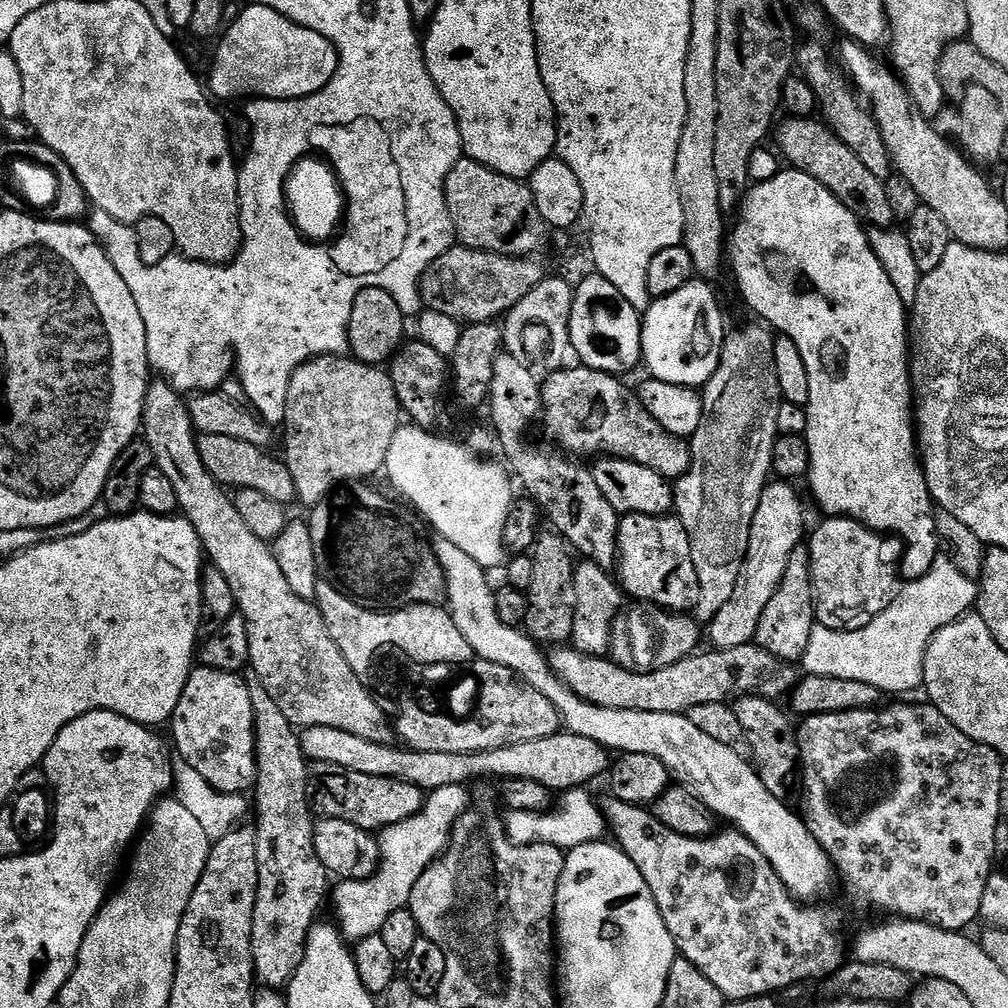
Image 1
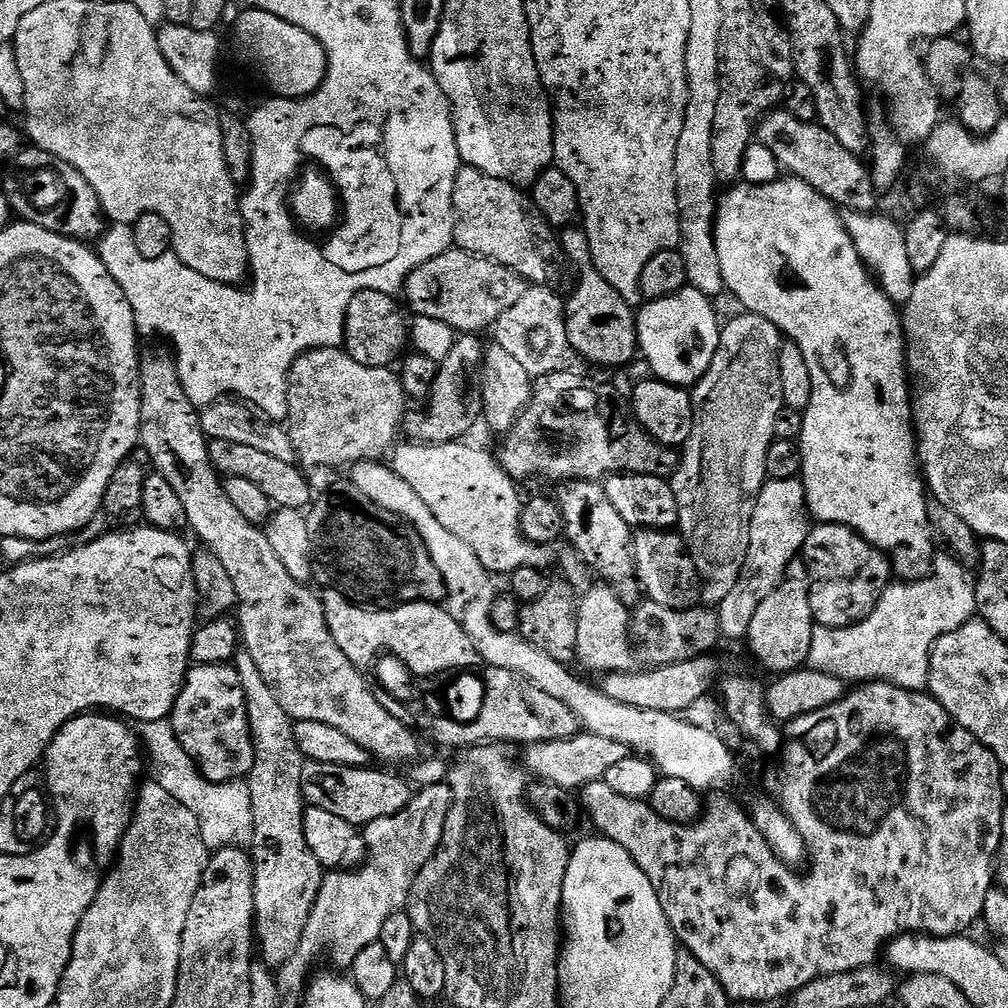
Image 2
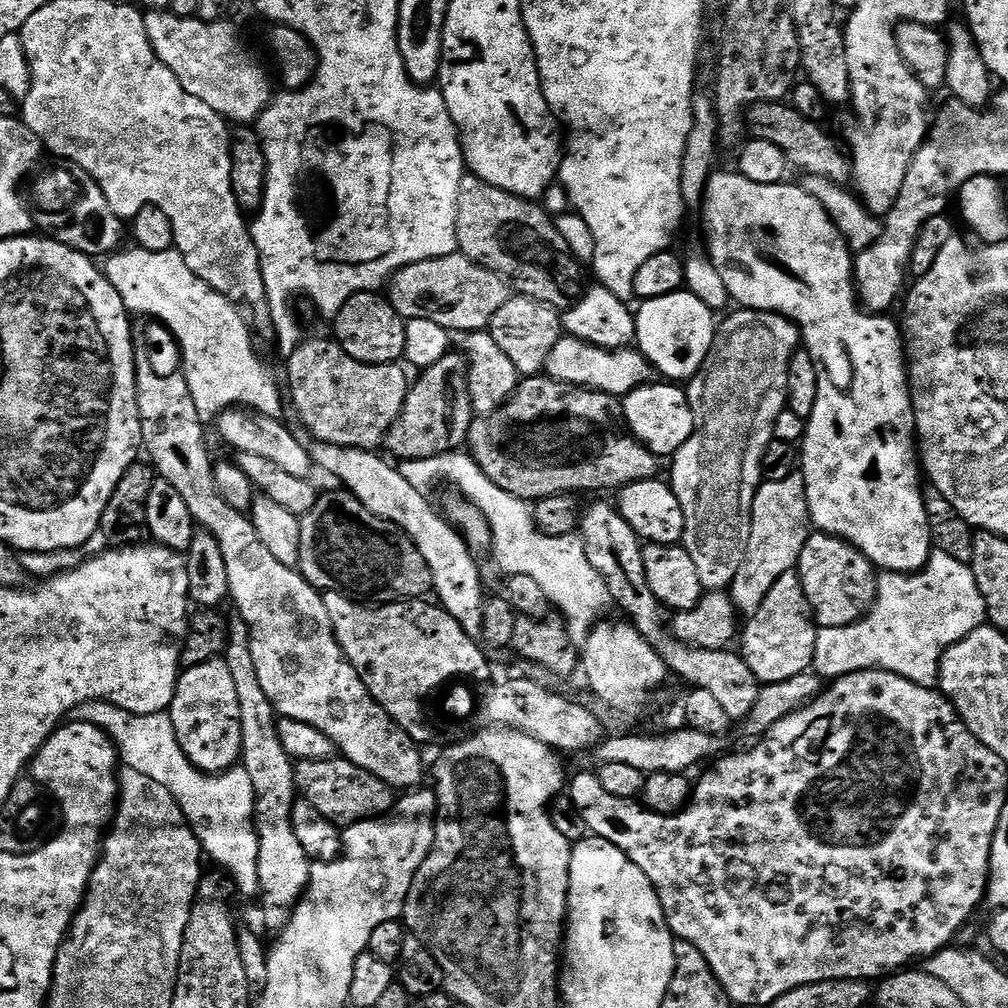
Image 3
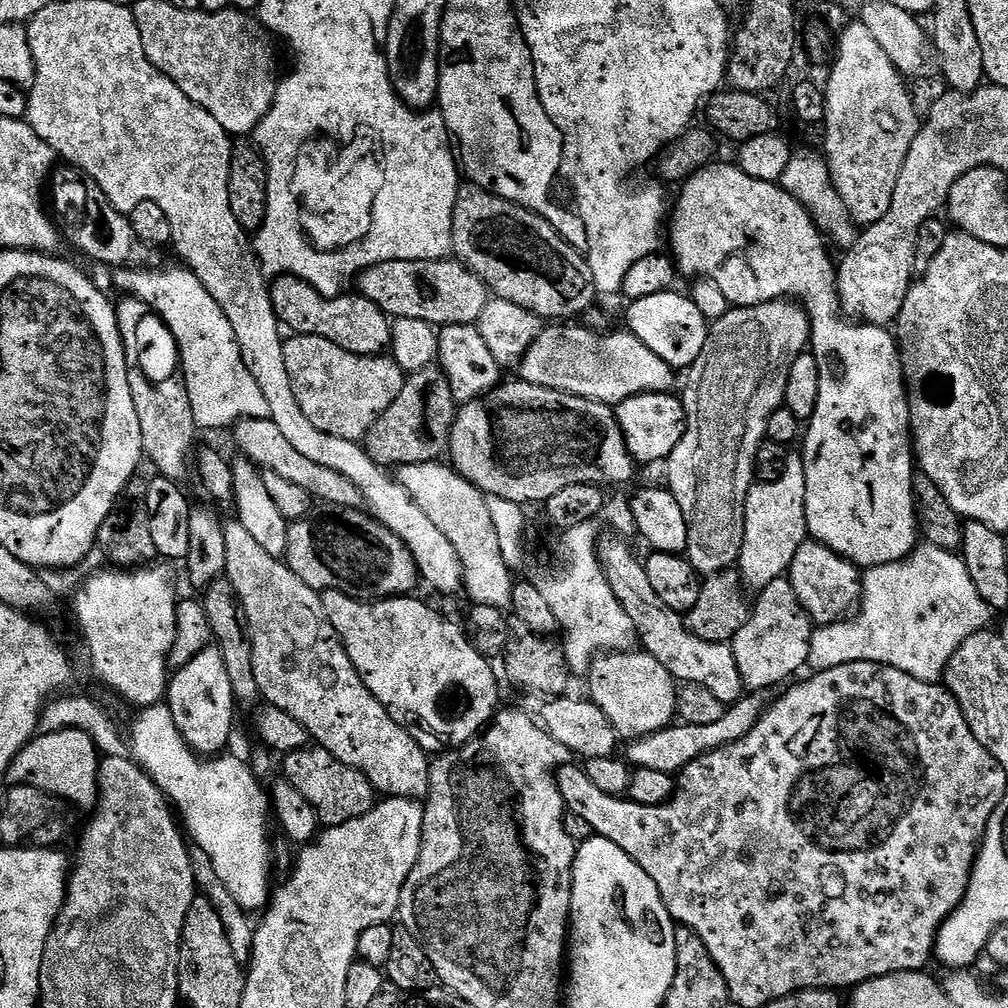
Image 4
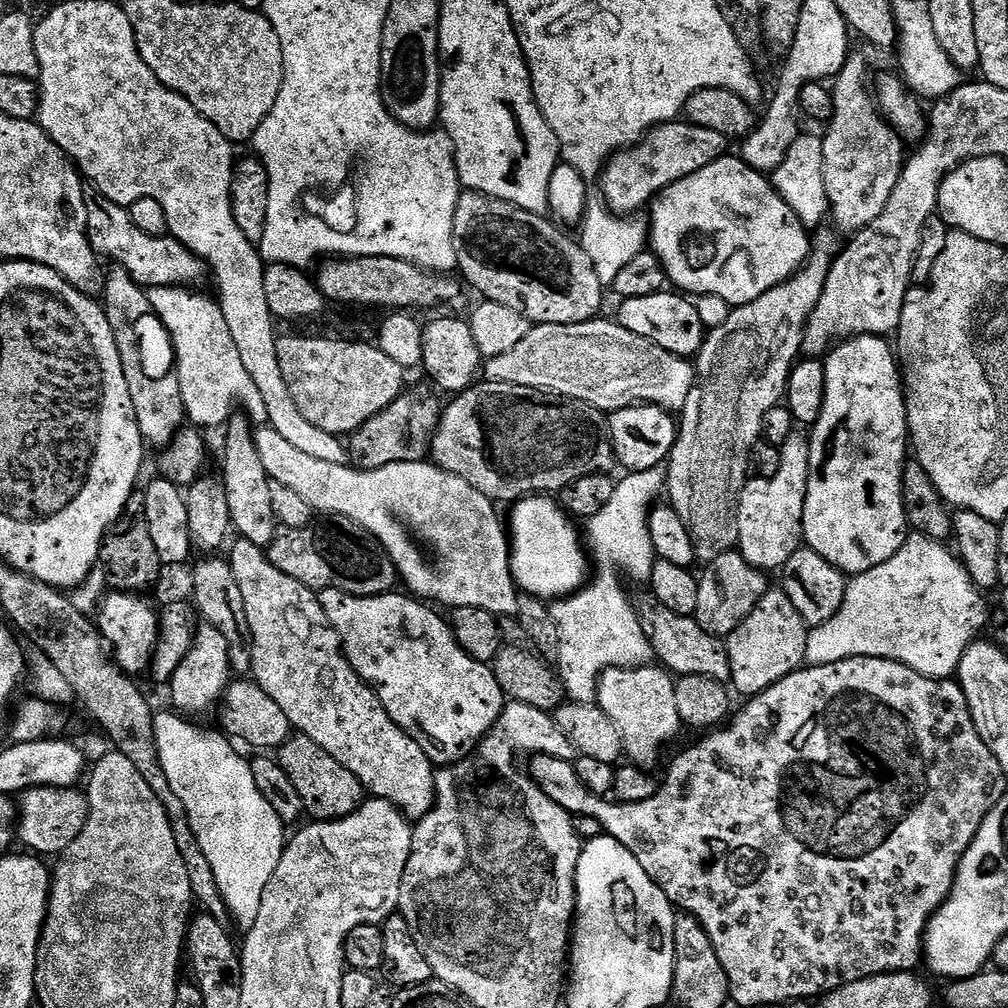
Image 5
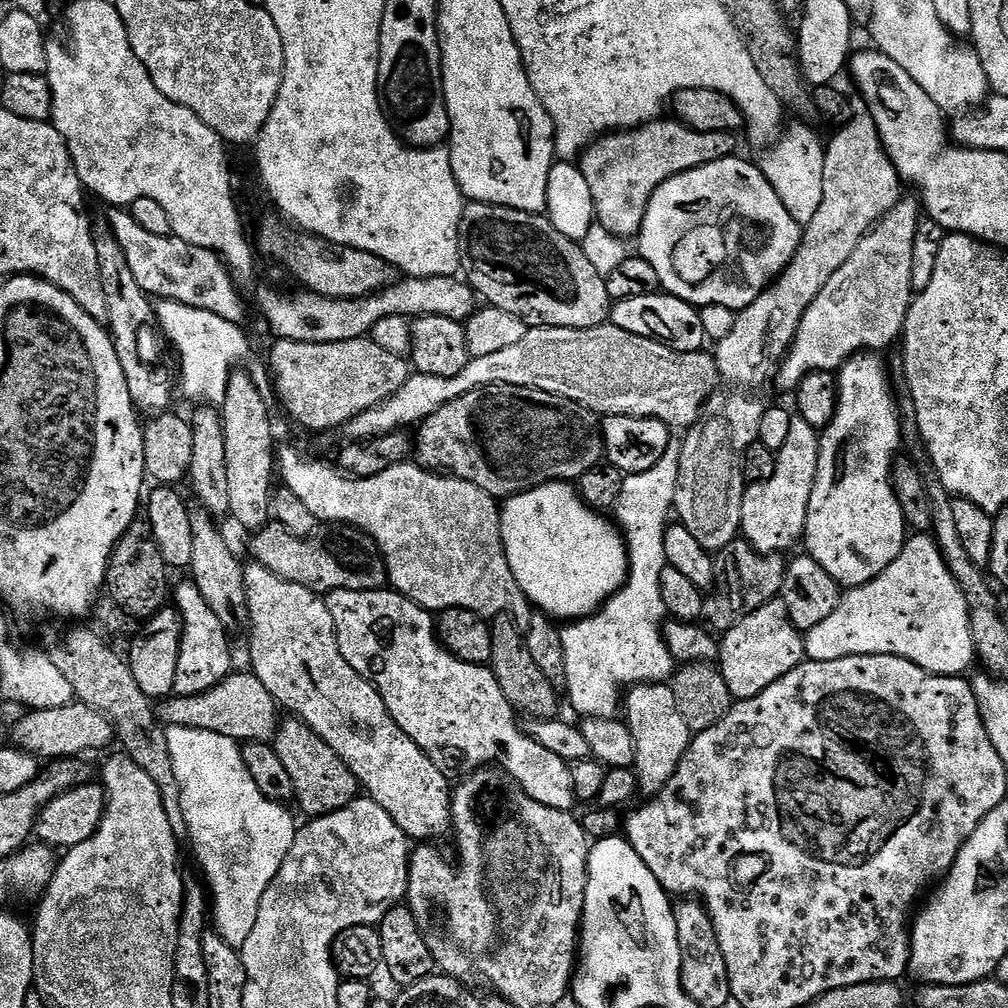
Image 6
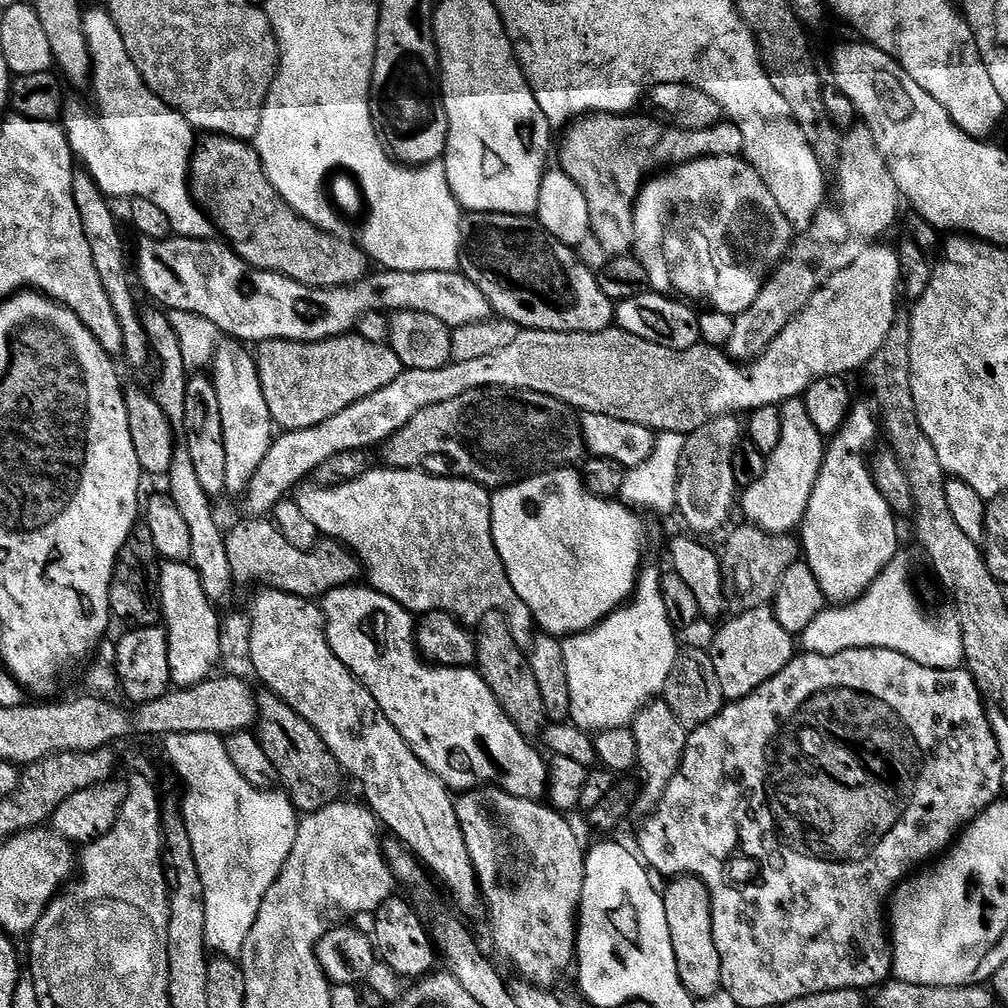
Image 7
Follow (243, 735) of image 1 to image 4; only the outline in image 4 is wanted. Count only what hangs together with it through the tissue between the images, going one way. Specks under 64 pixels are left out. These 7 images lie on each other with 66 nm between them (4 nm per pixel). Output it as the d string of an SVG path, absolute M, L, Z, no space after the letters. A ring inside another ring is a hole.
M219 647L202 650L186 666L171 673L166 693L170 714L174 714L174 726L182 738L197 754L220 754L225 751L232 736L232 719L236 716L238 701L226 674L226 661Z

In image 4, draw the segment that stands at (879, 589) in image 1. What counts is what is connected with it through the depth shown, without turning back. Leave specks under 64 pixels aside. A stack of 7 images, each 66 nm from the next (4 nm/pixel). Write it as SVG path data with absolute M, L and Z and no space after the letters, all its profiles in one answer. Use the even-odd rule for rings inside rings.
M811 538L798 546L798 554L794 554L794 562L787 570L786 579L794 586L798 602L802 602L816 626L834 624L837 620L845 619L859 605L862 595L861 569L830 550L830 546Z

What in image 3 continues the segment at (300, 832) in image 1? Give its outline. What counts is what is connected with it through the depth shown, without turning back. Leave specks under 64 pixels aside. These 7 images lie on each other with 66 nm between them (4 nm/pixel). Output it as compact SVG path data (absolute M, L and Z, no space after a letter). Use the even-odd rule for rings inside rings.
M232 618L228 620L228 644L224 648L224 655L222 659L226 662L226 666L230 666L230 674L234 681L234 687L238 694L238 710L242 718L242 750L244 755L242 757L242 766L246 770L246 774L250 774L250 782L254 786L254 798L256 799L256 834L258 836L258 882L260 883L260 891L258 893L259 899L264 899L264 920L269 924L273 930L279 930L284 927L284 923L296 903L299 902L300 897L304 895L308 888L308 878L310 870L312 869L313 861L309 860L306 850L302 850L302 842L298 842L298 837L294 835L294 822L292 821L292 808L296 805L298 793L296 791L296 764L291 756L286 754L286 750L280 741L280 735L276 730L278 723L278 713L276 707L270 702L270 698L266 698L266 690L262 690L262 682L258 682L258 670L254 670L254 654L250 654L250 634L246 622L239 618Z

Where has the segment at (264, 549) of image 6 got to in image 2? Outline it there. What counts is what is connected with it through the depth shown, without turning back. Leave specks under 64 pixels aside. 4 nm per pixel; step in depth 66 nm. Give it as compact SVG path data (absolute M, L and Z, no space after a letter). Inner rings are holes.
M344 492L317 495L307 509L312 580L320 583L321 589L336 588L347 600L361 606L395 606L417 602L440 604L445 599L444 579L438 574L438 568L434 566L434 560L424 544L418 543L412 529L394 514L378 507L371 508L363 499L352 496Z

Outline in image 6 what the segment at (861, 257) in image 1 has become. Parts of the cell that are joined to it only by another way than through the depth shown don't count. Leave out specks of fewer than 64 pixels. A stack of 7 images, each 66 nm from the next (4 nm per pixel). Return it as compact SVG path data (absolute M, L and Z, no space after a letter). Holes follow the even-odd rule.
M739 155L727 156L718 162L710 162L706 166L686 170L682 174L672 176L666 182L662 182L662 186L658 186L658 190L654 190L654 194L646 206L646 218L640 227L638 254L643 260L650 262L650 266L654 266L654 271L658 273L661 289L669 296L685 300L697 310L717 304L726 306L734 313L739 313L740 309L750 307L768 289L769 284L784 271L785 266L792 261L800 245L801 224L794 222L794 218L790 218L790 210L786 210L786 206L782 206L782 198L778 198L774 186L770 186L768 179L760 173L759 167L753 161L751 164L748 160L740 159ZM876 354L852 356L838 369L838 375L836 376L836 385L838 386L836 413L830 423L820 432L818 474L814 478L814 490L810 494L810 506L806 514L806 526L802 537L803 547L808 547L805 548L807 555L812 556L814 562L818 562L818 566L822 566L822 570L826 570L826 574L830 574L830 578L834 578L834 582L844 590L862 586L866 582L878 578L878 574L882 574L887 568L893 567L896 564L898 554L904 549L904 541L906 539L904 511L898 502L896 491L892 488L892 465L897 459L898 453L896 451L900 448L900 440L902 441L902 421L900 419L897 397L892 397L892 388L888 385L888 372L884 369L884 364L879 360L880 358Z

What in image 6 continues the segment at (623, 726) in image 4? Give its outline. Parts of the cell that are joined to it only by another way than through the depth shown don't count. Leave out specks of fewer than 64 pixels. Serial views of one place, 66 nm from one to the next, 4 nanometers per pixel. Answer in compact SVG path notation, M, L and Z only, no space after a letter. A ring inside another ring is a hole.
M667 683L637 684L627 689L622 700L622 716L634 736L637 781L663 782L676 773L686 750L692 745L693 733L686 726L686 718L678 714L678 702L674 702L674 690Z

